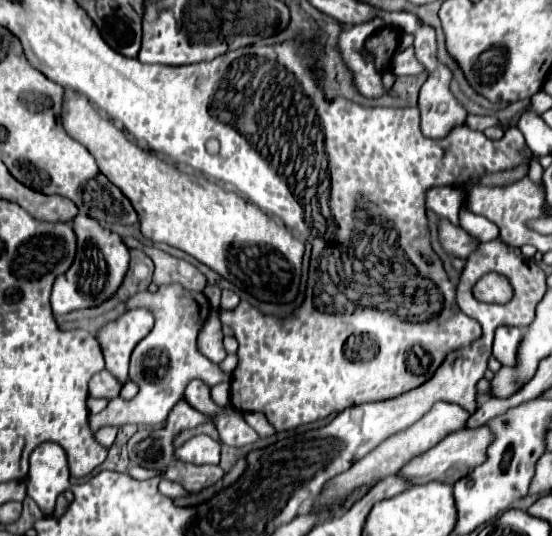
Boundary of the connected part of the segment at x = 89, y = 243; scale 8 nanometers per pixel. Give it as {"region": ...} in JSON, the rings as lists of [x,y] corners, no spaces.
{"region":[[[78,214],[72,220],[72,228],[74,228],[74,234],[78,240],[76,256],[74,256],[72,266],[64,274],[60,274],[54,282],[52,298],[50,298],[54,314],[66,314],[70,310],[102,304],[118,290],[118,286],[122,284],[124,274],[128,270],[130,254],[118,234],[110,232],[108,228],[102,228],[94,218],[90,218],[86,214]]]}

